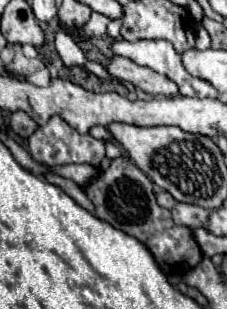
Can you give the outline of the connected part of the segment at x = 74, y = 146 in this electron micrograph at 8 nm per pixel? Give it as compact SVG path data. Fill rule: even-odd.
M53 116L45 126L39 126L29 136L29 152L31 158L45 166L63 166L71 162L79 164L91 164L93 168L99 168L101 160L105 158L105 142L93 138L91 134L79 134L75 128L71 128L61 116Z

